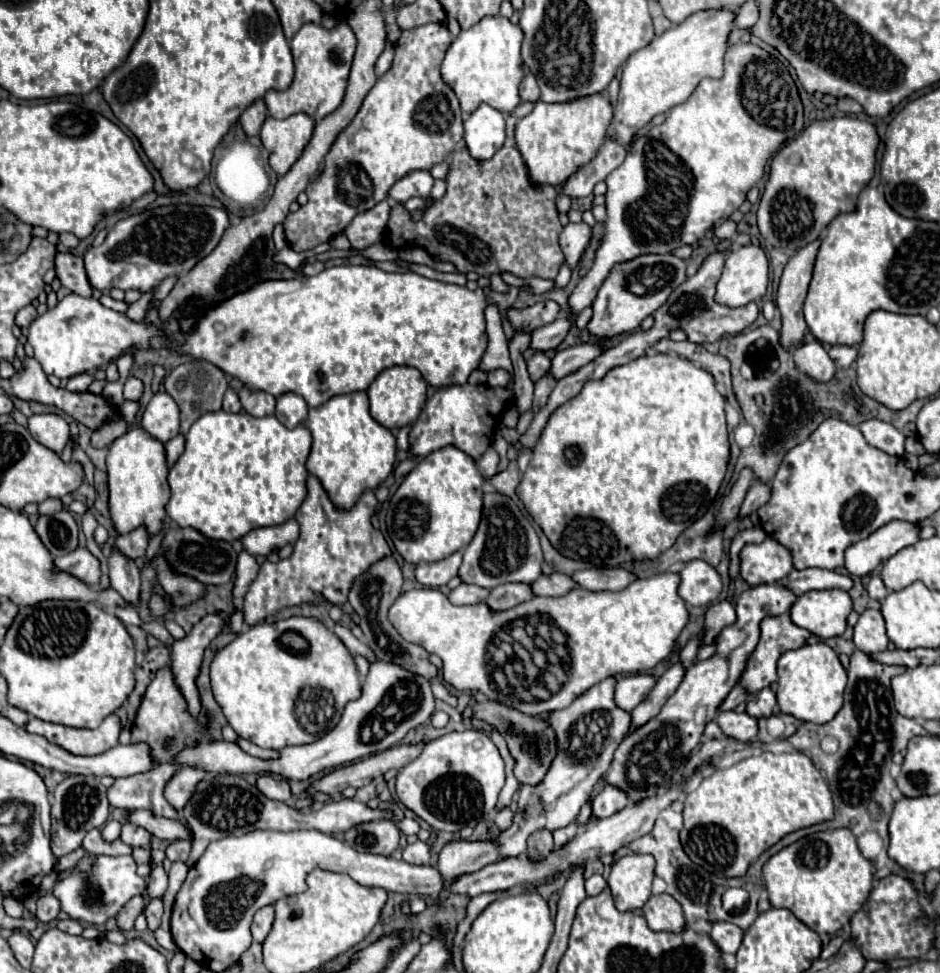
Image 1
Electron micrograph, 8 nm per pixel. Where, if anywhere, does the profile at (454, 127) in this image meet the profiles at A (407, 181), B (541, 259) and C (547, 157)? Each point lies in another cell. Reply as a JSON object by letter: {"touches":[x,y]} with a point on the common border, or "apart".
{"A":{"touches":[403,176]},"B":{"touches":[451,151]},"C":"apart"}

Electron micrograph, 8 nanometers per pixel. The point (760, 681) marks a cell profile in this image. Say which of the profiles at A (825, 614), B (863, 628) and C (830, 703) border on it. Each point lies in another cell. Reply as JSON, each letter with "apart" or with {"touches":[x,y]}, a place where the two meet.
{"A":{"touches":[797,624]},"B":"apart","C":{"touches":[782,654]}}

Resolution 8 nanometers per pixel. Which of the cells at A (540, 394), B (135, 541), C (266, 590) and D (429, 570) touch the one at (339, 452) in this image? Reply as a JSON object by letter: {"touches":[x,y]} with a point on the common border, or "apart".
{"A":"apart","B":"apart","C":{"touches":[329,495]},"D":"apart"}

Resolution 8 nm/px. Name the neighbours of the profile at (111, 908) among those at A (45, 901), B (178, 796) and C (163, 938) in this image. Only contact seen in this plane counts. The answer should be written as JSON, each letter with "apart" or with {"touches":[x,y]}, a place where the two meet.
{"A":{"touches":[59,902]},"B":"apart","C":"apart"}

